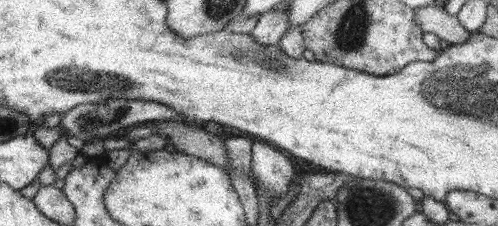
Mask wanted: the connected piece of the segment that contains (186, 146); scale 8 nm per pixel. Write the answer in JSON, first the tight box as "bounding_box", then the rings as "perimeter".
{"bounding_box":[154,121,230,171],"perimeter":[[[159,121],[154,124],[154,132],[163,134],[170,140],[179,153],[193,155],[221,167],[224,171],[230,170],[224,140],[202,129],[182,124],[179,121]]]}

